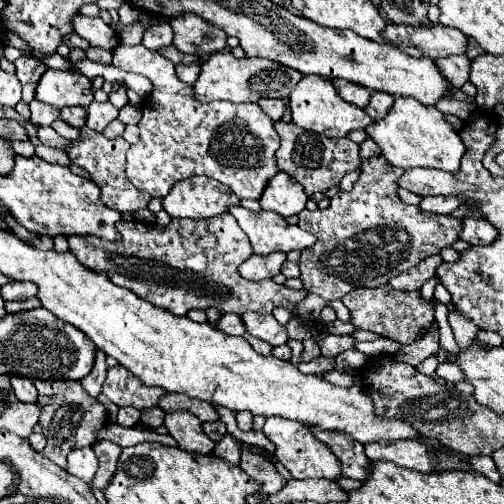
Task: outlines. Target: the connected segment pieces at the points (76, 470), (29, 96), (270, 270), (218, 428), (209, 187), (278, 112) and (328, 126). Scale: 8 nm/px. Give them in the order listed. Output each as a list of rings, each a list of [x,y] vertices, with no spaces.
[[[91,447],[85,449],[75,449],[67,455],[67,471],[79,479],[83,479],[85,483],[91,483],[95,473],[99,467],[99,459],[93,453]]]
[[[23,53],[17,61],[15,61],[15,67],[17,67],[17,79],[21,81],[23,85],[23,101],[25,103],[31,103],[33,101],[33,95],[35,95],[35,87],[37,87],[37,81],[41,79],[41,75],[47,71],[47,65],[43,63],[37,63],[37,59],[33,59],[31,55]]]
[[[273,253],[267,257],[261,255],[251,255],[241,267],[241,277],[249,279],[249,281],[261,281],[261,279],[273,279],[281,265],[285,263],[285,253]]]
[[[211,421],[211,423],[203,423],[203,431],[213,439],[219,441],[225,435],[225,423],[223,421]]]
[[[209,177],[179,181],[163,197],[163,209],[171,217],[215,217],[225,213],[231,205],[239,205],[237,195]]]
[[[263,97],[263,99],[257,101],[257,105],[259,105],[259,107],[263,109],[263,113],[267,113],[273,121],[281,119],[283,113],[285,113],[285,101],[283,101],[283,99],[267,99],[267,97]]]
[[[305,75],[301,79],[301,83],[289,95],[289,101],[291,101],[291,111],[293,111],[293,123],[295,125],[299,125],[303,129],[309,129],[309,131],[315,131],[315,133],[321,133],[329,139],[347,137],[349,131],[363,129],[369,123],[373,123],[373,119],[361,107],[353,107],[351,103],[345,103],[337,95],[337,91],[333,89],[329,79],[323,79],[323,77],[317,77],[317,75]]]

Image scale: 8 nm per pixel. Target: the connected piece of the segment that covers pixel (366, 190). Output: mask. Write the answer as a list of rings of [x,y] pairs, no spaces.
[[[371,157],[363,159],[361,175],[355,181],[351,193],[335,195],[327,209],[323,211],[301,211],[299,213],[299,227],[309,231],[317,237],[315,247],[323,249],[303,249],[299,267],[301,267],[301,281],[309,293],[317,293],[327,301],[341,299],[353,287],[377,287],[385,285],[393,275],[407,271],[409,267],[417,265],[429,255],[437,255],[443,247],[453,245],[459,239],[459,219],[449,215],[433,215],[433,213],[419,213],[419,207],[405,205],[397,195],[397,179],[403,175],[399,167],[393,167],[385,157]]]

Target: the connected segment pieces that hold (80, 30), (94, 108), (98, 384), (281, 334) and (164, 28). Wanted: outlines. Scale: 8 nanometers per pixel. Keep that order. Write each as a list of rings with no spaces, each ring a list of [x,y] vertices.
[[[77,15],[77,19],[73,19],[73,31],[77,35],[81,35],[83,39],[87,39],[93,47],[113,51],[119,45],[117,33],[107,23],[103,23],[101,19],[91,19],[91,17]]]
[[[93,101],[89,107],[87,107],[87,127],[97,131],[97,133],[103,133],[103,129],[113,121],[117,119],[117,109],[107,101],[107,103],[99,103],[99,101]]]
[[[99,351],[97,357],[95,357],[95,367],[93,371],[81,379],[81,385],[83,389],[91,395],[91,397],[97,397],[101,393],[101,387],[103,387],[103,381],[105,381],[105,373],[107,373],[107,363],[105,363],[105,353]]]
[[[247,311],[243,315],[243,323],[247,327],[247,333],[271,343],[271,345],[283,345],[287,341],[287,329],[277,323],[273,315],[261,315]]]
[[[159,23],[159,25],[153,25],[145,31],[143,35],[143,45],[151,51],[157,51],[161,47],[167,47],[171,45],[171,39],[173,39],[173,31],[169,27],[169,23]]]

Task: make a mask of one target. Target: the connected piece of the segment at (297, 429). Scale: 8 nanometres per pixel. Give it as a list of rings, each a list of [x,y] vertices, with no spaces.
[[[269,417],[263,427],[263,433],[277,445],[275,457],[289,469],[293,479],[307,479],[307,477],[335,479],[341,475],[341,465],[337,463],[337,457],[329,451],[329,447],[325,447],[325,443],[315,439],[309,433],[309,429],[303,427],[303,423],[285,417]]]

